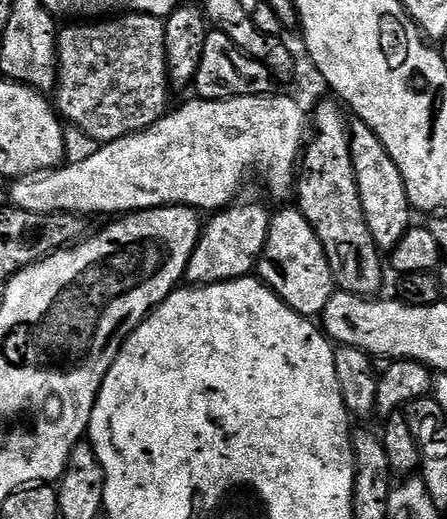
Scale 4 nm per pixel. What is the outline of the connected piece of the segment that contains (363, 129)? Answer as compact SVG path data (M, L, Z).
M355 122L349 128L349 147L355 185L361 194L361 210L365 214L365 222L369 226L369 234L375 239L375 245L381 250L390 250L408 228L412 227L413 209L405 194L405 182L397 170L395 163L389 158L385 146L373 134L373 130L362 122Z

